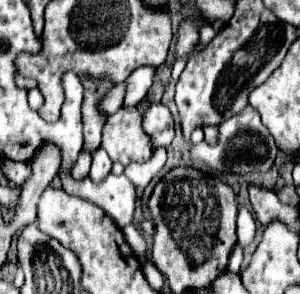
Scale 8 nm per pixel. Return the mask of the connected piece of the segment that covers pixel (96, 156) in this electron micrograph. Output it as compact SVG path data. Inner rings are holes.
M96 149L92 153L92 169L90 169L90 179L98 183L98 179L106 179L106 175L112 169L112 159L106 155L104 149Z

